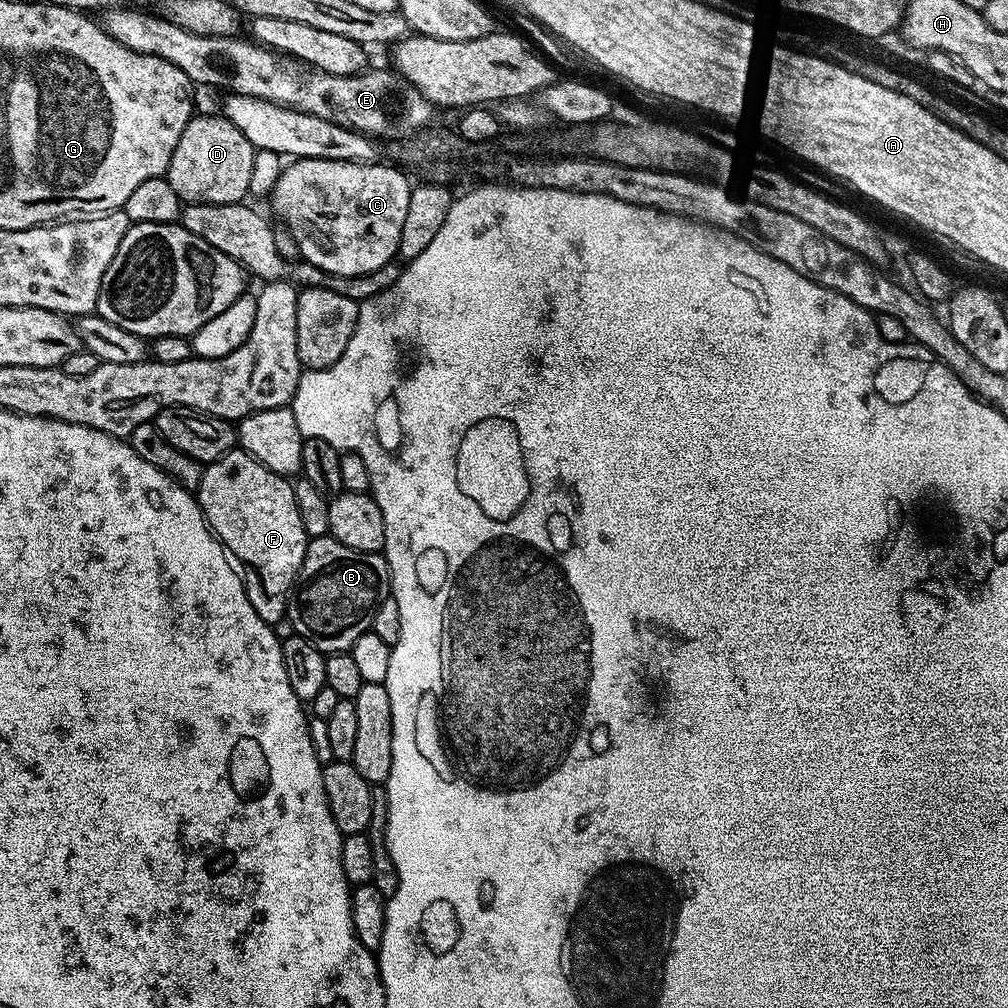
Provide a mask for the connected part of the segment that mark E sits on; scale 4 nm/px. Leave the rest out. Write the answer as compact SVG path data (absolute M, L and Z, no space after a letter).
M127 6L106 8L99 13L98 23L106 34L110 34L110 38L114 38L114 42L122 42L122 46L138 54L150 54L178 66L178 70L182 70L193 85L225 88L225 93L234 96L253 96L284 104L287 108L309 112L318 118L326 118L326 122L343 124L373 138L390 136L404 142L423 133L427 129L424 127L432 120L433 104L395 70L372 66L355 76L326 74L277 54L251 39L240 40L237 35L194 34L190 30L182 30L182 26L174 26L174 22L165 16L152 12Z

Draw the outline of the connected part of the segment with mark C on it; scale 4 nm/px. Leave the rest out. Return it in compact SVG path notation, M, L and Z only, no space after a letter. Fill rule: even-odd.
M296 160L289 163L284 169L284 173L278 178L278 182L272 187L270 193L270 201L272 200L272 208L280 215L283 227L298 242L298 250L301 257L307 263L312 264L315 268L320 268L324 272L333 272L336 276L353 276L354 274L366 274L378 270L382 266L393 263L394 257L397 255L400 246L400 235L402 234L402 221L406 219L406 206L410 203L410 194L413 185L408 184L408 180L396 168L387 168L384 162L373 162L370 164L355 164L349 160ZM348 228L348 232L353 236L353 240L340 240L344 236L344 231ZM316 232L324 240L336 239L333 244L316 244Z

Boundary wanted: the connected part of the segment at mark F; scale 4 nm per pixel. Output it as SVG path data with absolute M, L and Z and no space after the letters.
M233 450L205 467L198 499L208 527L216 533L216 539L238 562L240 560L245 564L242 591L250 598L250 606L254 606L258 618L267 624L279 625L279 620L283 621L288 611L288 598L292 585L296 583L296 576L300 573L310 539L304 533L302 518L298 514L293 485L285 477L262 466L262 462L258 462L250 453Z

